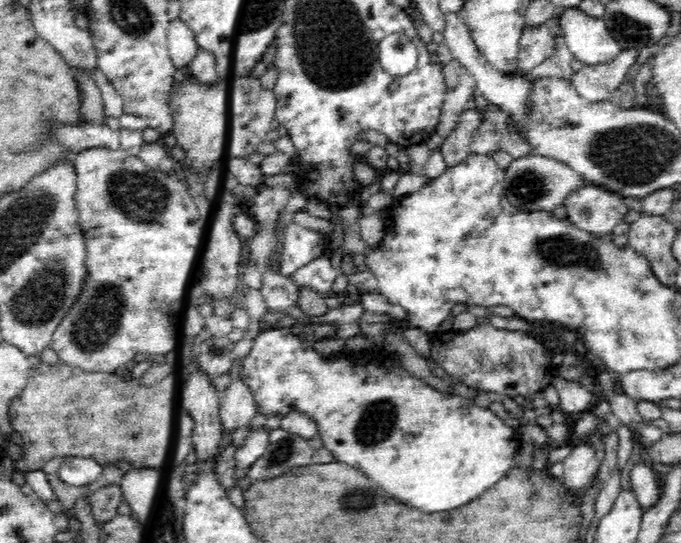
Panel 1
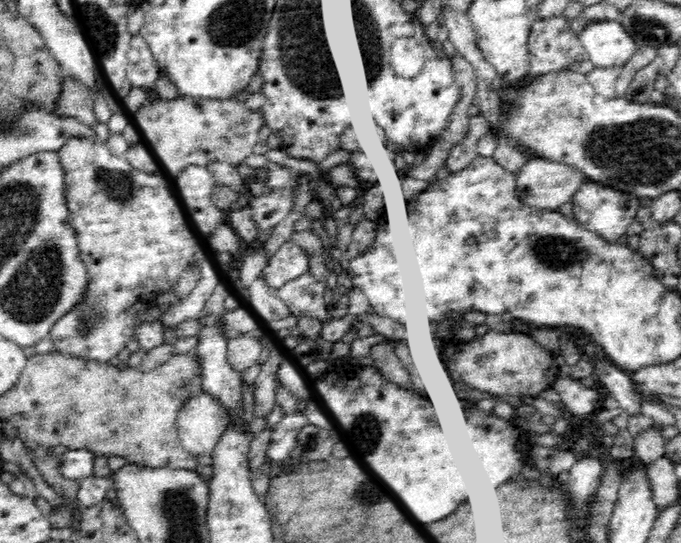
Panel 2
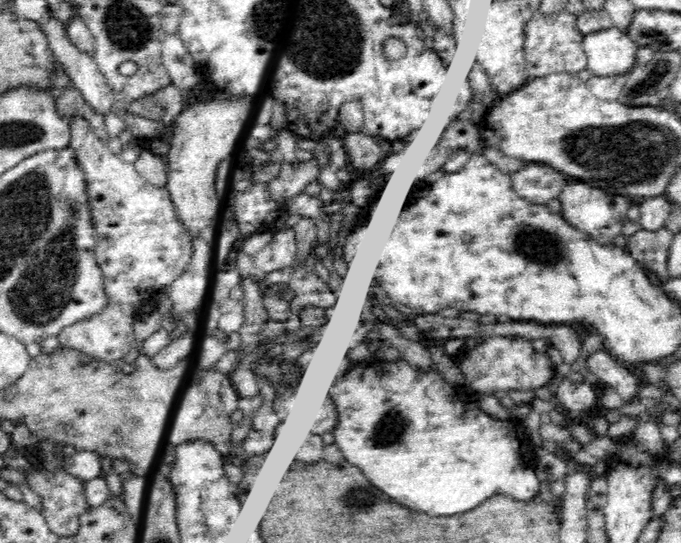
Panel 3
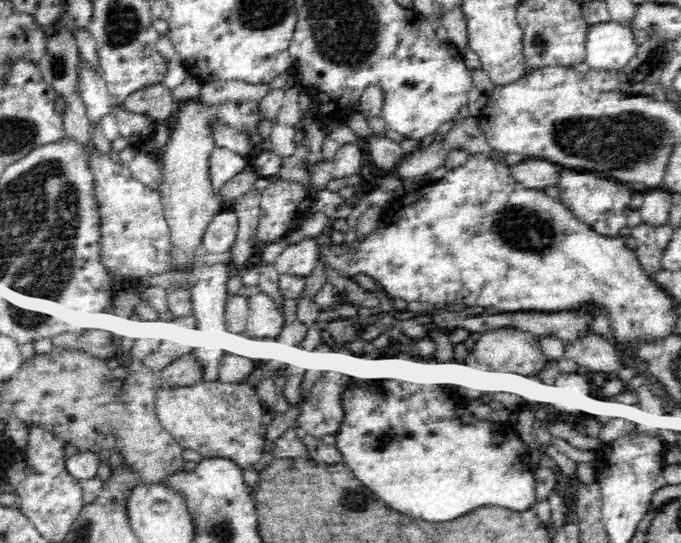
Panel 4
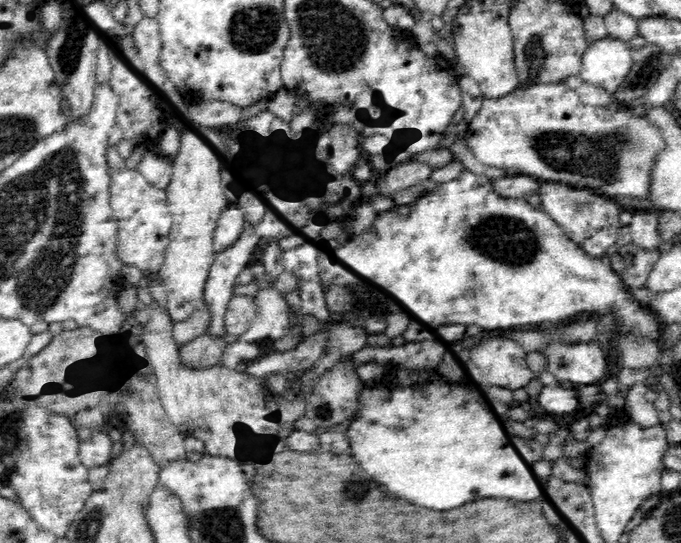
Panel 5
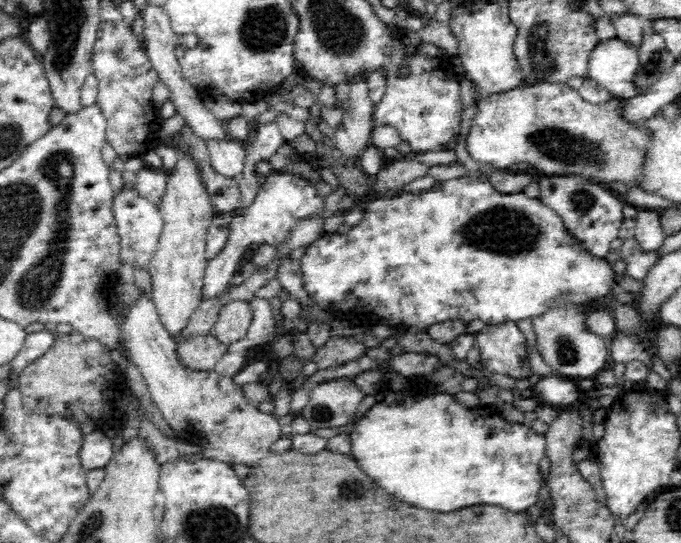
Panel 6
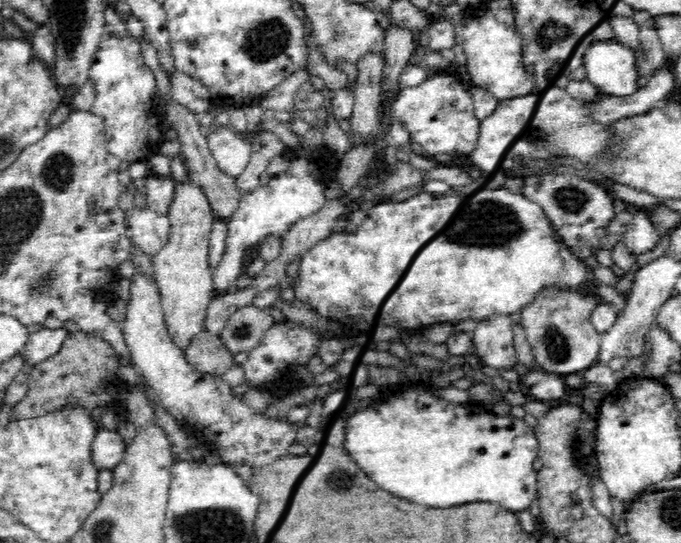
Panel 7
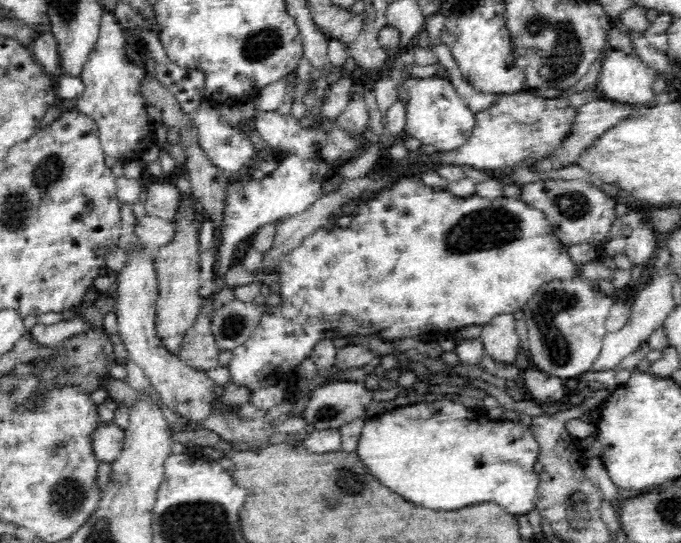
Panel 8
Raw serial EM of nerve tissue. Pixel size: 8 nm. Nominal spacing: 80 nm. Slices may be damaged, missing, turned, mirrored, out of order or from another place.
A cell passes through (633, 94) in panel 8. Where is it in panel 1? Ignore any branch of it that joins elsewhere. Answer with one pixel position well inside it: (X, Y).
(587, 38)

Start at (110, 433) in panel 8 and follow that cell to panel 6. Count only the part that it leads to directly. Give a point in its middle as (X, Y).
(96, 451)

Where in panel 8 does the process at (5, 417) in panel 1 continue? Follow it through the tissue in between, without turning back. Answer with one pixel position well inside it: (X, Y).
(0, 331)

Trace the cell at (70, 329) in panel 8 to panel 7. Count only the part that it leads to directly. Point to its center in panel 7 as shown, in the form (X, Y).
(41, 345)

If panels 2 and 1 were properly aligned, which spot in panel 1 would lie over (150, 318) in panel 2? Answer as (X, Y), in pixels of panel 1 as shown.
(161, 324)

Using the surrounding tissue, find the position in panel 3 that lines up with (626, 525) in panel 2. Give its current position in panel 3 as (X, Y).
(620, 527)

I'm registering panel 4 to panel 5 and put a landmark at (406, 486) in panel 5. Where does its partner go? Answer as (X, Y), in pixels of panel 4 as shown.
(401, 496)

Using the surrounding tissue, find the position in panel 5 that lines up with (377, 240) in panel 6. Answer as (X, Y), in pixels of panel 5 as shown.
(369, 247)

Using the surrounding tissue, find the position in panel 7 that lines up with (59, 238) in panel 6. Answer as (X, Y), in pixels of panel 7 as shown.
(63, 240)

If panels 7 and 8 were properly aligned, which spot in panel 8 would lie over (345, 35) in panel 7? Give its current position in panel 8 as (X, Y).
(340, 32)

